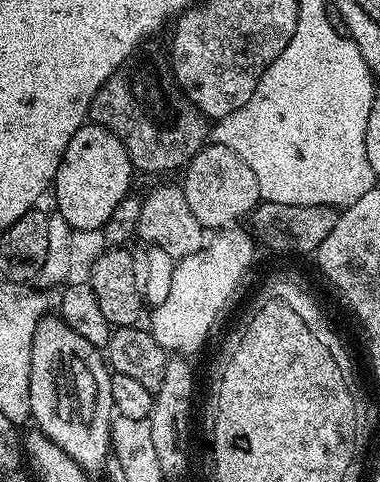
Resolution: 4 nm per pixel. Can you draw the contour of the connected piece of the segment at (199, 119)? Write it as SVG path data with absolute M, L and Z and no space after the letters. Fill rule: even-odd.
M127 62L96 92L88 115L91 123L106 127L122 141L135 171L146 174L181 171L208 142L207 119L185 94L175 92L171 83L165 82L168 74L162 70L165 69Z

